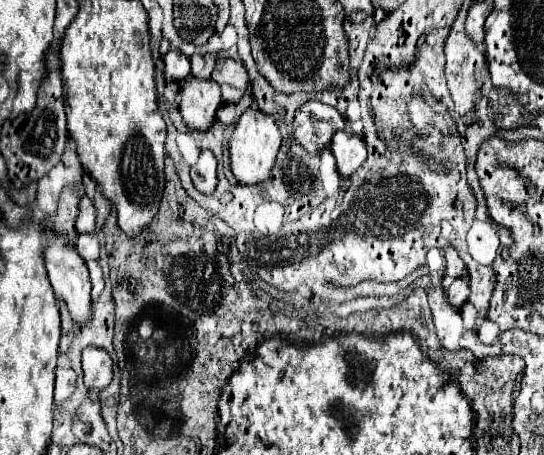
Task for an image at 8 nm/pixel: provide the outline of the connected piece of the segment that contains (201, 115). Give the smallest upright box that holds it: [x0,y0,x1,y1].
[180,76,220,132]

